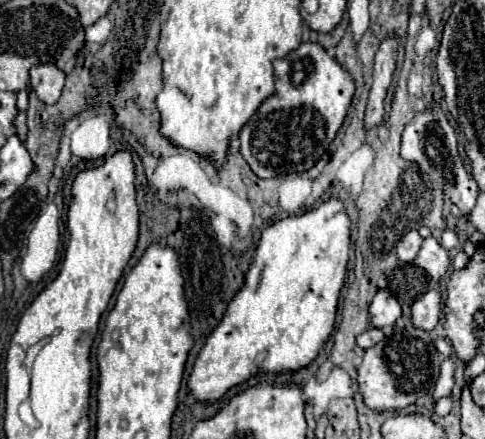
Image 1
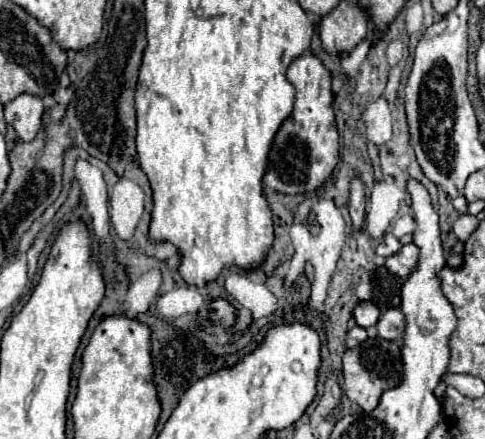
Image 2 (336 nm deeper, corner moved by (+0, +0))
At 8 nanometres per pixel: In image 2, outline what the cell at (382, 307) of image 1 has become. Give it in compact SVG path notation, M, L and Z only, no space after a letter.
M358 302L356 312L352 312L352 316L356 316L358 326L370 328L370 326L376 326L376 322L380 320L380 310L372 302Z

